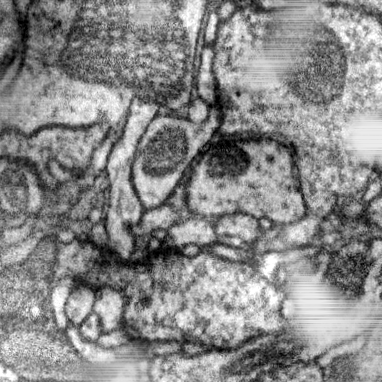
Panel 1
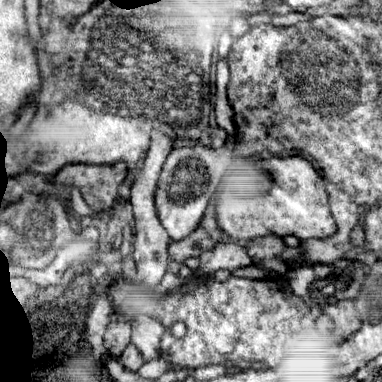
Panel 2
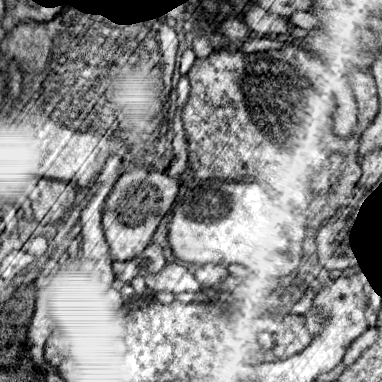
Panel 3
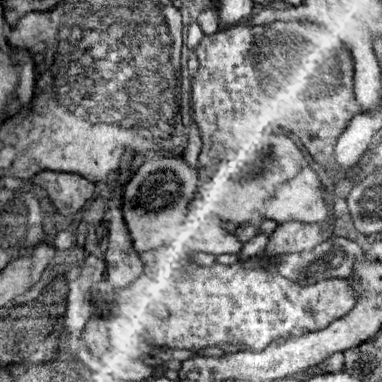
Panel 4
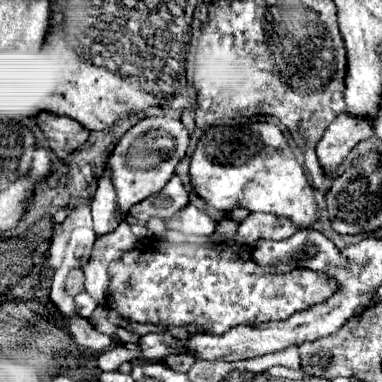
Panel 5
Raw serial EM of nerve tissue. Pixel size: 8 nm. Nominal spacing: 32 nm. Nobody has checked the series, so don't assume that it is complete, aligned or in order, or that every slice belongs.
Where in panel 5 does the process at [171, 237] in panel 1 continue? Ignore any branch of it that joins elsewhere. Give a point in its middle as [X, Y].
[190, 221]

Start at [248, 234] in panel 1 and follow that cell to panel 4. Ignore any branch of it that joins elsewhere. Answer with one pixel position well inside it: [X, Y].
[247, 232]

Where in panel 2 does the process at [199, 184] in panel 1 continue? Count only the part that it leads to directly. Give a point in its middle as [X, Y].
[284, 196]

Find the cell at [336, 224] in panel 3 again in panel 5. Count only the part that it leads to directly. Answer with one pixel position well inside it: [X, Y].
[354, 204]

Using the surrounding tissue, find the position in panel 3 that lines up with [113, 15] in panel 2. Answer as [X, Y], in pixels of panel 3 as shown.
[77, 28]

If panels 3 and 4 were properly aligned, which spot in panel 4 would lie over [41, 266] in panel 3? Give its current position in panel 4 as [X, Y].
[68, 258]

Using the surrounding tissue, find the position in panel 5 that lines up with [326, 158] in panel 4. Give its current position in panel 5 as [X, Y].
[310, 152]

